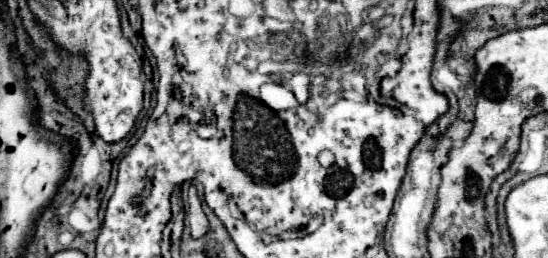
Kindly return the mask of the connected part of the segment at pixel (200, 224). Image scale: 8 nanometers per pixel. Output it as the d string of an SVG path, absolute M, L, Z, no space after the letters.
M196 193L188 195L188 221L190 221L192 239L200 239L208 233L208 219L200 207L200 199Z

